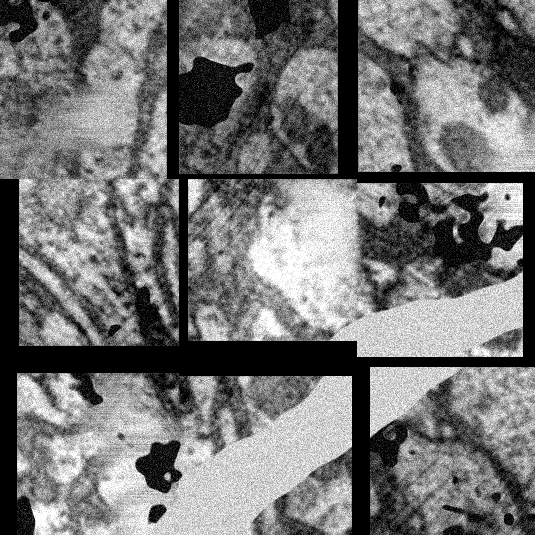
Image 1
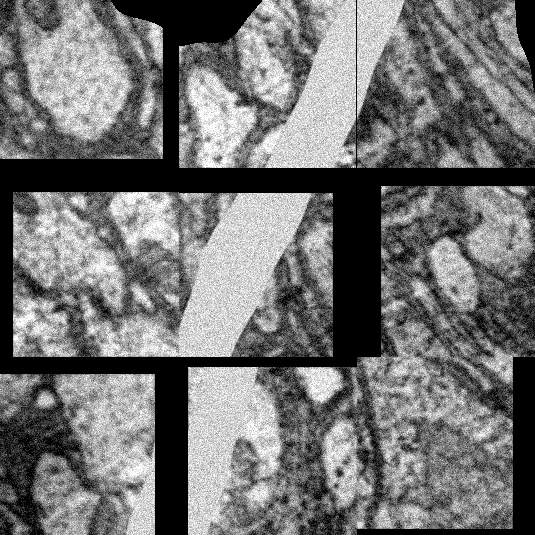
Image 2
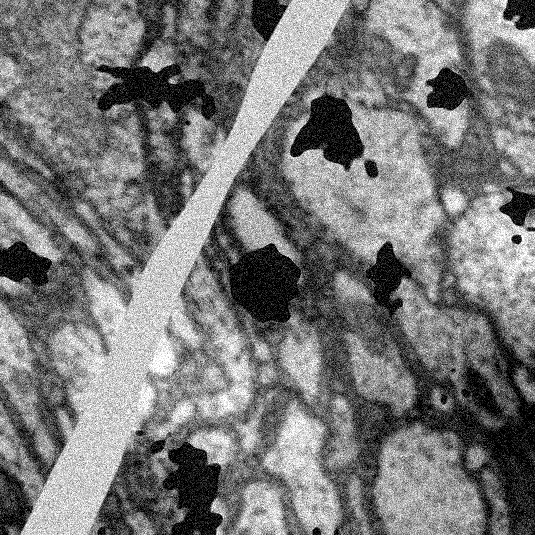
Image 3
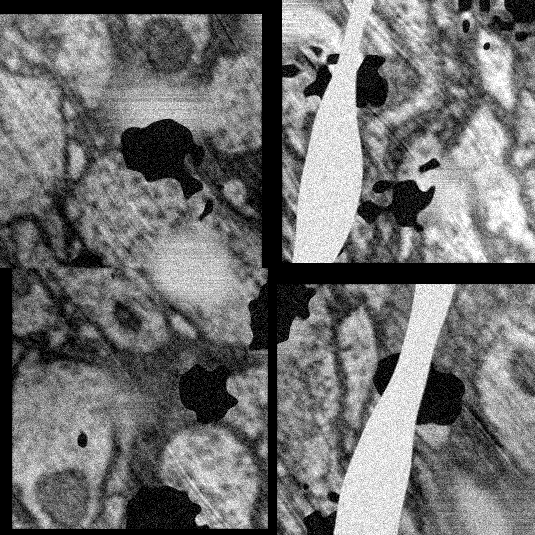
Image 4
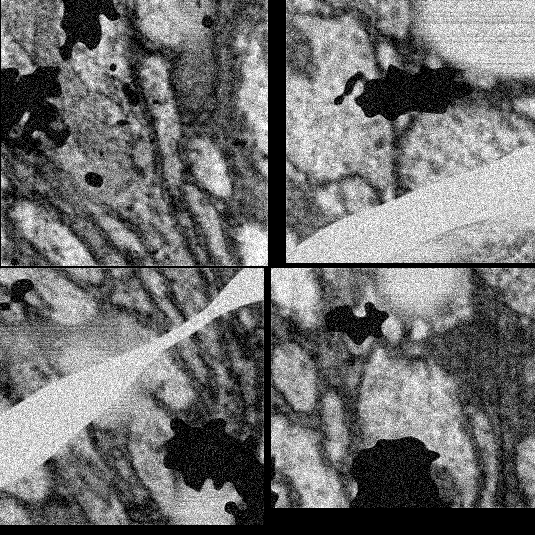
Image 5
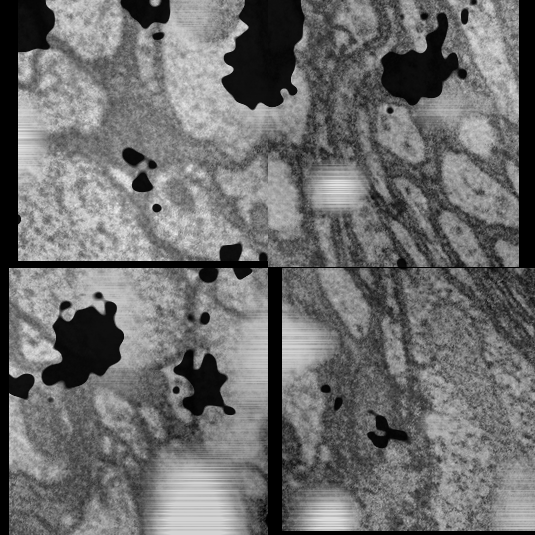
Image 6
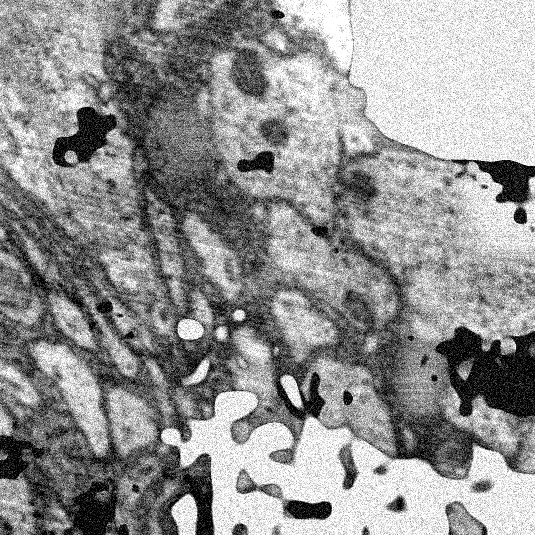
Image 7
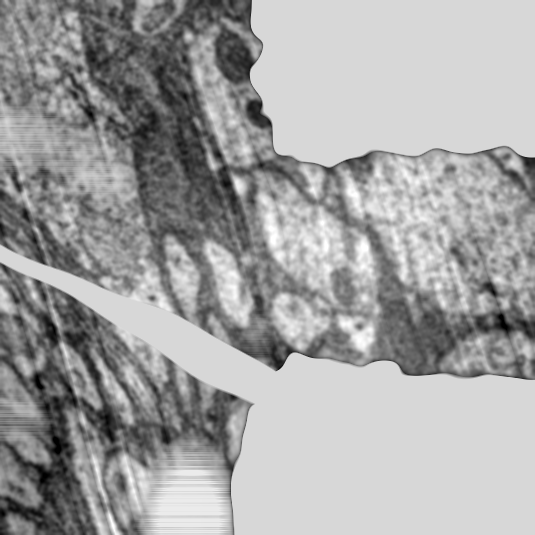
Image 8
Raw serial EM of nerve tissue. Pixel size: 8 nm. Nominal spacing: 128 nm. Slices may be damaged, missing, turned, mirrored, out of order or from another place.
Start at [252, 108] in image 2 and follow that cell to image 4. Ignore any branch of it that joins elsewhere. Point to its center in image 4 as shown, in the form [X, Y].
[483, 147]

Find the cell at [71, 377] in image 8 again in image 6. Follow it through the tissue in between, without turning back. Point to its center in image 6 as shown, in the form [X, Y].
[461, 239]

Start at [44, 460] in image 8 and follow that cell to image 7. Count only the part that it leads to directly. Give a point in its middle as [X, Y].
[6, 376]

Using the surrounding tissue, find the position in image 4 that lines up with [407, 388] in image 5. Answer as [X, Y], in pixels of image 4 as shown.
[64, 370]

